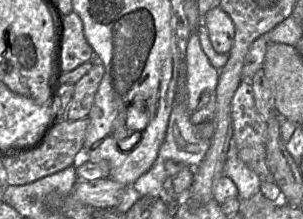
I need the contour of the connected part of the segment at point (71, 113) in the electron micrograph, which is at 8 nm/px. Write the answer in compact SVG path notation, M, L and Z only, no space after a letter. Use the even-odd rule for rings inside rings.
M95 58L92 62L89 72L74 85L74 94L65 117L68 121L86 118L93 106L96 92L104 75L104 66Z

